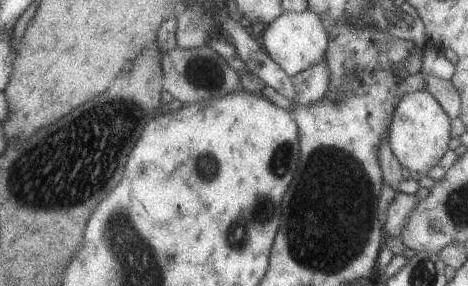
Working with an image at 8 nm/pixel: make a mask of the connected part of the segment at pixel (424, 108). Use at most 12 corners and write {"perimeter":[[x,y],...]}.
{"perimeter":[[426,90],[399,100],[389,145],[426,176],[448,150],[451,119]]}

